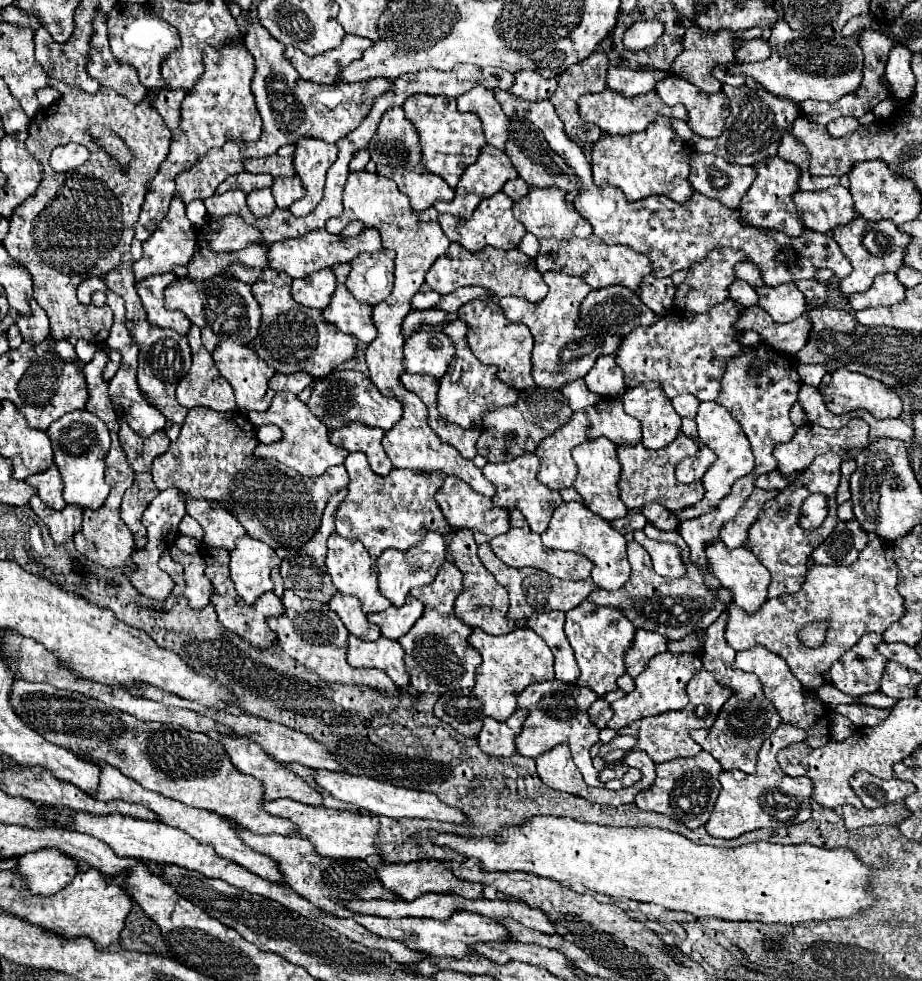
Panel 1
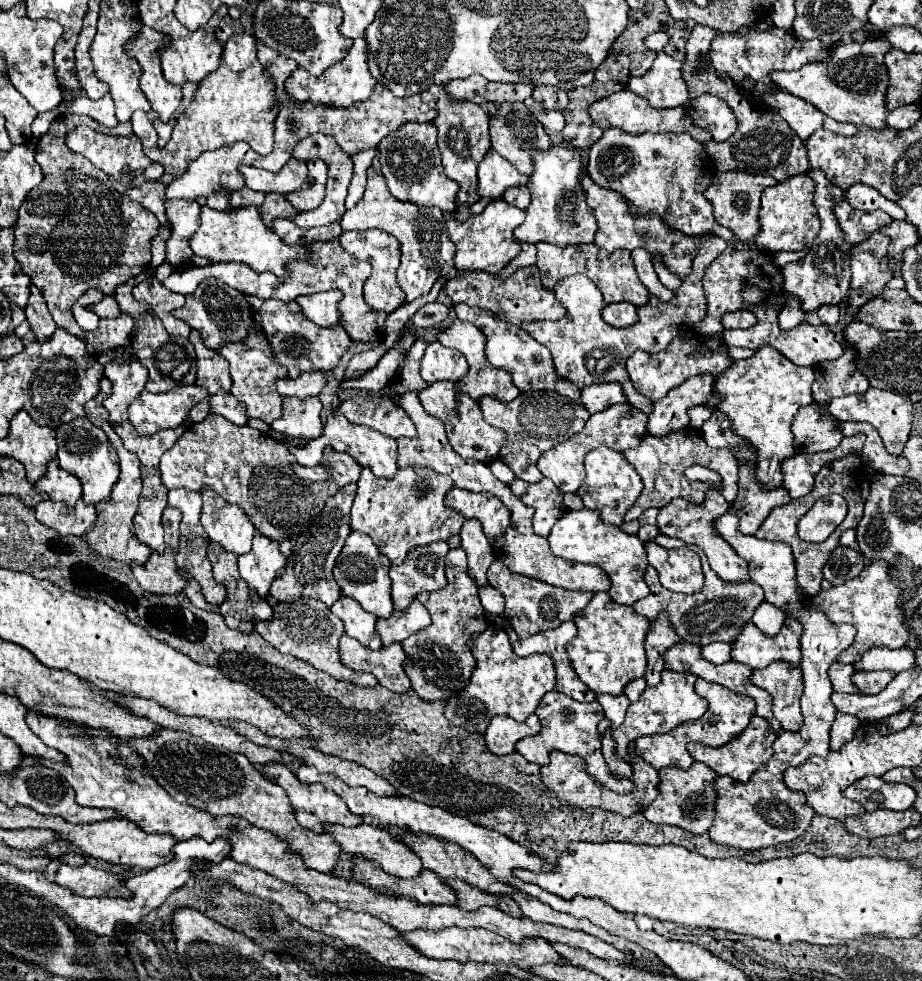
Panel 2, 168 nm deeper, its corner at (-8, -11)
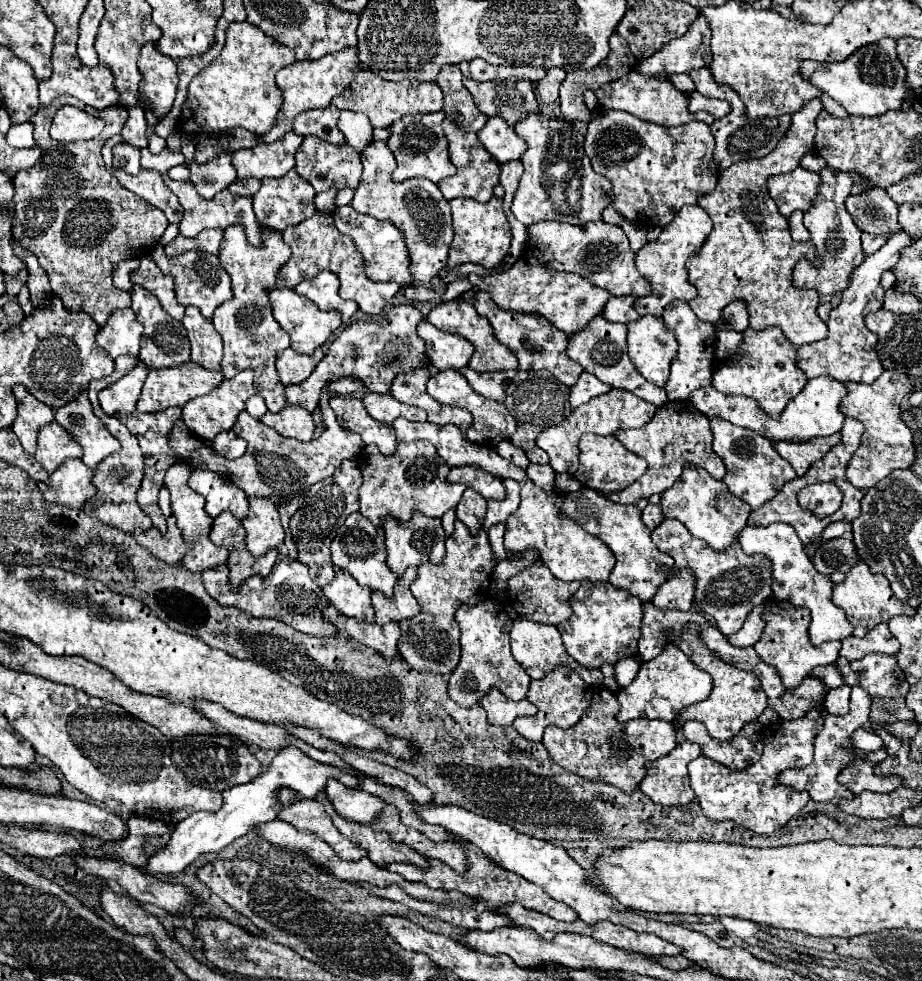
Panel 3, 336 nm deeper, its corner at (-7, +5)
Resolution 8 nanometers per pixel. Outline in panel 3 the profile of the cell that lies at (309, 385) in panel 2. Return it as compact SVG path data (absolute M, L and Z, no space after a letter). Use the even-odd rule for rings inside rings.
M286 348L284 352L278 352L276 356L276 370L280 374L280 380L284 386L288 384L300 384L306 380L308 374L316 368L316 364L324 358L324 352L316 348L314 354L300 354L292 348Z

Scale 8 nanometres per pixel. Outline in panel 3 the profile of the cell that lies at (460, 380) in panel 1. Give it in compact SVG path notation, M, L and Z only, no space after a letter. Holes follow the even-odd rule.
M456 298L456 300L442 302L442 304L434 306L434 308L430 310L430 314L428 314L428 320L430 320L430 324L438 326L440 330L458 332L458 334L462 334L464 338L468 338L468 340L474 344L476 352L474 352L474 358L470 360L468 366L474 368L476 372L494 372L494 370L512 370L512 368L516 370L516 368L518 368L516 356L512 354L510 348L506 348L504 344L500 344L500 342L496 340L496 336L494 336L494 332L492 332L492 326L488 324L488 318L480 316L480 314L472 308L472 304L468 304L466 300Z

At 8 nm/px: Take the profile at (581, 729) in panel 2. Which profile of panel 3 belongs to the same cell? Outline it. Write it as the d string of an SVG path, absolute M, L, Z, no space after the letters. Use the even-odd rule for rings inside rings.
M554 668L552 674L540 678L540 680L532 680L530 688L528 688L528 696L526 696L536 708L538 714L534 716L522 716L514 720L514 728L526 738L526 740L534 740L540 742L542 740L542 732L548 724L560 726L560 728L570 728L574 726L580 716L584 714L584 710L590 704L592 698L592 690L588 684L584 684L584 680L580 680L580 676L576 676L576 672L572 672L572 668Z

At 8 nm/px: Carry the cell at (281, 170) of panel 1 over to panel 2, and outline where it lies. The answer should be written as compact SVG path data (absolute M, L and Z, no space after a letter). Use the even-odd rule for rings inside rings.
M289 158L279 172L269 172L269 170L251 168L251 166L241 166L239 170L245 176L245 184L257 192L287 194L301 188L301 184L307 180L305 162L299 162L295 158Z

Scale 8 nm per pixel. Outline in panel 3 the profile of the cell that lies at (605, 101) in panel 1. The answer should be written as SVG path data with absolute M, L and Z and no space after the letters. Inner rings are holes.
M630 72L628 76L602 84L596 90L598 104L610 110L624 110L634 114L636 118L642 118L646 122L662 124L662 126L682 126L692 120L702 121L708 125L714 122L711 114L705 111L699 111L695 114L688 112L688 94L680 92L674 88L674 84L668 78L646 78L640 76L640 72Z

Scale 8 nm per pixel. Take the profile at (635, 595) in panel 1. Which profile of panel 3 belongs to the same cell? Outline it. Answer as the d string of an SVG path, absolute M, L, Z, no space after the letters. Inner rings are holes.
M676 520L676 548L678 548L678 560L688 560L688 568L696 574L696 604L710 616L716 618L718 630L724 636L736 634L748 614L754 606L762 604L768 596L772 596L772 566L764 556L748 556L742 552L740 542L732 544L732 548L726 548L724 552L716 552L714 548L708 548L703 540L694 538L678 520Z

